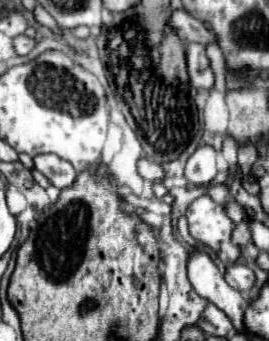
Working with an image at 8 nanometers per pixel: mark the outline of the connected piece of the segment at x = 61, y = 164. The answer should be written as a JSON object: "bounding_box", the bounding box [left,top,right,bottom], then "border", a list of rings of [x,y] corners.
{"bounding_box":[33,154,77,188],"border":[[[37,154],[33,158],[33,164],[57,188],[67,188],[77,178],[75,168],[55,154]]]}

